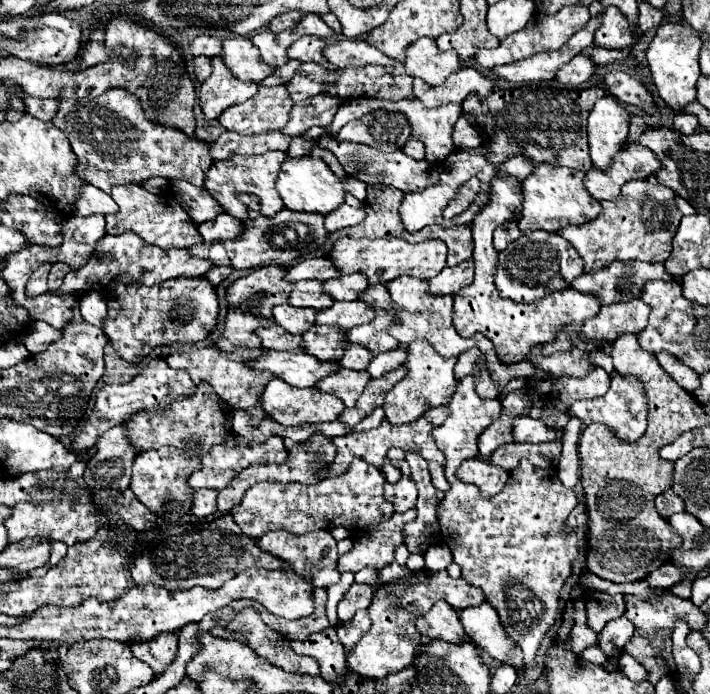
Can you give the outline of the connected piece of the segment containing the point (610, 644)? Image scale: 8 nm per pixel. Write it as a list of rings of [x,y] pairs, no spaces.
[[[620,616],[608,622],[604,630],[598,634],[598,646],[608,658],[614,658],[616,654],[624,652],[624,644],[632,638],[632,632],[634,632],[632,622],[628,622],[626,616]]]

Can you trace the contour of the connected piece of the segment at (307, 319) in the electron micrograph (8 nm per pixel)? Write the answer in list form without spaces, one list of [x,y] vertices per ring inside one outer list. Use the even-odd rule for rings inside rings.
[[[282,304],[282,306],[276,306],[274,320],[276,320],[276,324],[280,324],[290,334],[304,334],[314,326],[316,310],[312,310],[312,308],[294,308],[294,306]]]

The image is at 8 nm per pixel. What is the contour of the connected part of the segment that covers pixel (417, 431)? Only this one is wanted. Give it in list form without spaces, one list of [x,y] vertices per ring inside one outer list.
[[[436,406],[428,412],[424,412],[416,422],[410,422],[410,424],[402,424],[402,426],[396,426],[396,424],[390,424],[388,420],[382,420],[382,424],[374,430],[368,430],[368,432],[350,432],[346,436],[338,436],[334,438],[334,444],[338,448],[338,454],[336,454],[336,460],[332,466],[328,466],[326,470],[320,472],[320,476],[340,476],[344,474],[348,468],[350,468],[350,462],[354,458],[362,458],[366,460],[370,466],[376,466],[376,468],[382,468],[382,462],[386,458],[386,452],[396,446],[396,448],[402,448],[402,450],[408,450],[408,452],[416,452],[420,456],[424,456],[424,460],[428,462],[438,462],[440,466],[446,466],[446,458],[444,454],[438,450],[434,438],[432,438],[432,428],[440,426],[446,418],[448,418],[448,406]]]

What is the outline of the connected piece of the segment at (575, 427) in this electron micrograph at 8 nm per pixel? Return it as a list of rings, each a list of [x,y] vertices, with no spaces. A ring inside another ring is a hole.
[[[570,418],[562,437],[562,454],[557,466],[559,480],[567,488],[573,488],[580,481],[580,457],[578,440],[582,422],[578,418]]]

